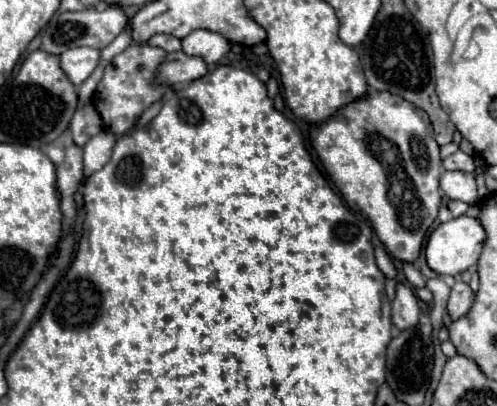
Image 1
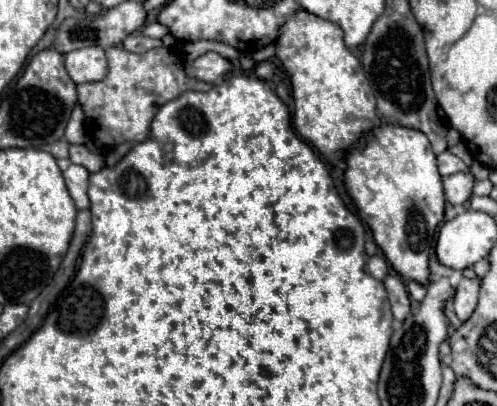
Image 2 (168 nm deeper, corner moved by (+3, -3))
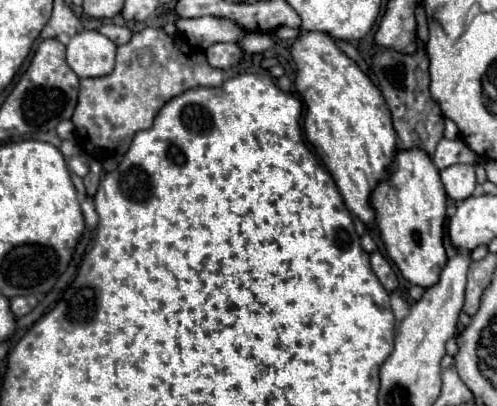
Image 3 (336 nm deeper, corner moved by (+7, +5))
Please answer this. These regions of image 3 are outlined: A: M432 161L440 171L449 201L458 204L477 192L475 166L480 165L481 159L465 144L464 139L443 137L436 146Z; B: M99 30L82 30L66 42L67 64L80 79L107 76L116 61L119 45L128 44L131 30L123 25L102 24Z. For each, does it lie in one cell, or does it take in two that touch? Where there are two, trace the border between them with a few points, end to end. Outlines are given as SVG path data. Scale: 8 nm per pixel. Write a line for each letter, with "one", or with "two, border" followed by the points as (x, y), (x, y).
A: two, border (474, 167), (470, 163), (460, 162), (439, 170)
B: two, border (98, 32), (106, 35), (117, 46)

